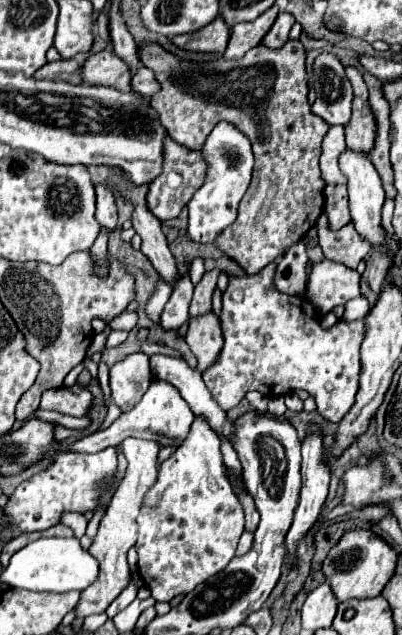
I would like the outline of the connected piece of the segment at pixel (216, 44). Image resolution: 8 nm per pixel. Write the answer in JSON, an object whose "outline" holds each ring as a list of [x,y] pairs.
{"outline":[[[217,16],[215,22],[203,26],[203,30],[173,36],[173,44],[183,48],[183,50],[191,50],[191,52],[223,54],[225,48],[227,48],[229,38],[231,38],[231,28],[223,20],[223,16]]]}

